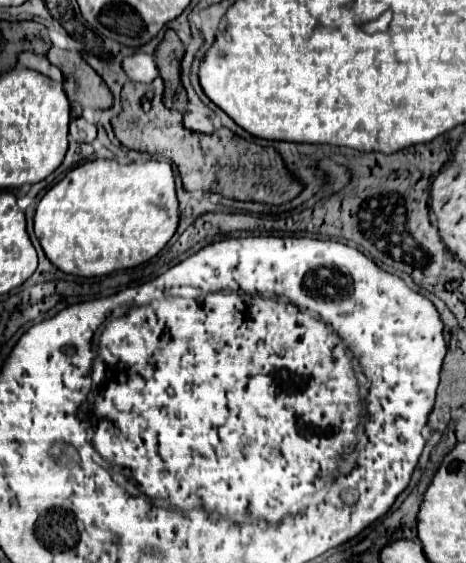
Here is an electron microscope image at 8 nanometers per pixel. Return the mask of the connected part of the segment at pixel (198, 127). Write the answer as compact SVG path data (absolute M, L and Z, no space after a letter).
M186 109L182 113L182 125L196 133L212 133L214 131L210 119L202 111L196 111L196 109Z

